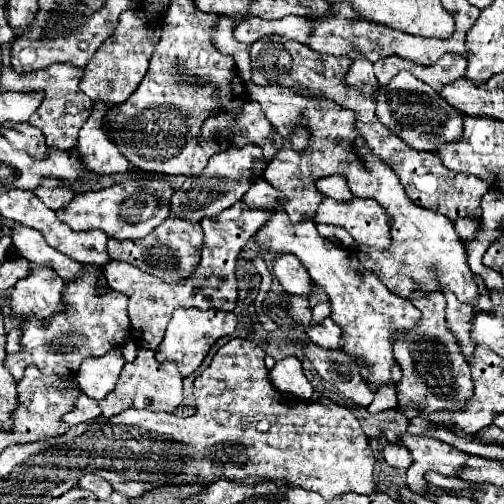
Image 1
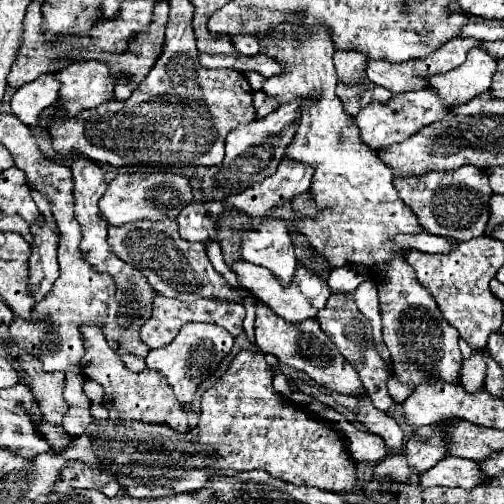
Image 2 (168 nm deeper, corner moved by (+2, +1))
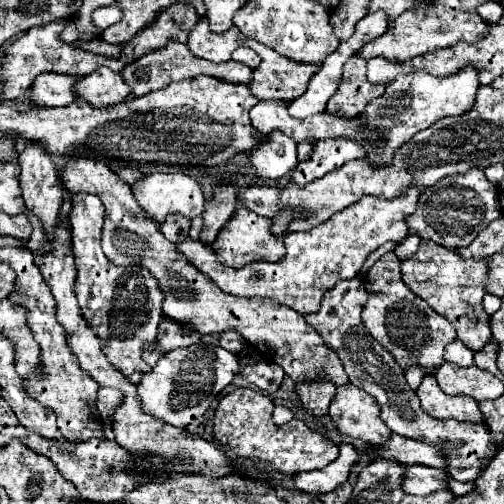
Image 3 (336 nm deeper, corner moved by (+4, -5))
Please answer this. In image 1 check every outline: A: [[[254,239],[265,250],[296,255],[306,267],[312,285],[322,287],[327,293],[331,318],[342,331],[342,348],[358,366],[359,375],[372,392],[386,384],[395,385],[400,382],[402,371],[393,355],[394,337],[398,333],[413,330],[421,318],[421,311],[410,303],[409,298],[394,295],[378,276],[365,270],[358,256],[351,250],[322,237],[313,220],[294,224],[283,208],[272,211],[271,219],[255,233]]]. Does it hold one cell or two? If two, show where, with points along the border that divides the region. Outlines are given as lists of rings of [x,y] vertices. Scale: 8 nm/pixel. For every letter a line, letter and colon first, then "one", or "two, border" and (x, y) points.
A: one

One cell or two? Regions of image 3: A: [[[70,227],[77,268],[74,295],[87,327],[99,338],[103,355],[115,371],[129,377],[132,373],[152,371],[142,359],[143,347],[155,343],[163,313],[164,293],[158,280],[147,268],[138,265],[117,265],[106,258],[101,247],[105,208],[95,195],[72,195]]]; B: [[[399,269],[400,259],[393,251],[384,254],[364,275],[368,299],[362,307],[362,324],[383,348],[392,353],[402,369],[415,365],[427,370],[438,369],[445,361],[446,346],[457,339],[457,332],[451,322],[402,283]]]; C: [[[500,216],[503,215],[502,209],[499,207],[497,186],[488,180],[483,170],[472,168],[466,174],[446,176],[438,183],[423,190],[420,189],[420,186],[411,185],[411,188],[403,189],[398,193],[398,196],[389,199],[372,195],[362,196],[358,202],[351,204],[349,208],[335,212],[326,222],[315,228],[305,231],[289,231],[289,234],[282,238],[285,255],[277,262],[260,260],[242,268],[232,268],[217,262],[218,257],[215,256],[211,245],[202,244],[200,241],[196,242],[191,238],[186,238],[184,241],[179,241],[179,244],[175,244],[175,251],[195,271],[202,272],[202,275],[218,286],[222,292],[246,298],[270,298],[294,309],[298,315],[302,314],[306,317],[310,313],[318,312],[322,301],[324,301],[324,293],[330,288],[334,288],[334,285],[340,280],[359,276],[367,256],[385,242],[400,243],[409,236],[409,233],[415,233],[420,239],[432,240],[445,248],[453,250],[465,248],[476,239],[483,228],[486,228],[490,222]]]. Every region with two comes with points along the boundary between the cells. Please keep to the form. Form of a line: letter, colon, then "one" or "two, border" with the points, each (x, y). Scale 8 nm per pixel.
A: one
B: one
C: two, border (422, 190), (417, 200), (416, 209), (407, 219), (408, 229), (411, 232)

